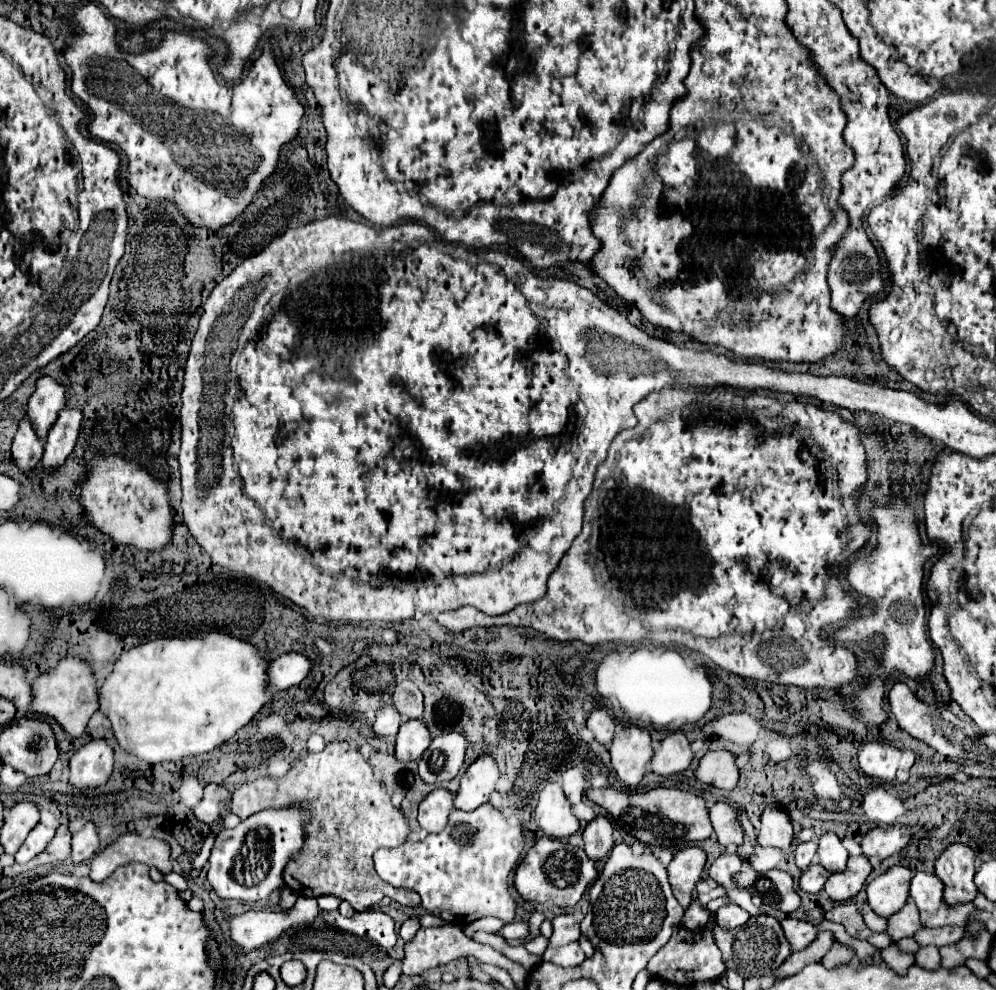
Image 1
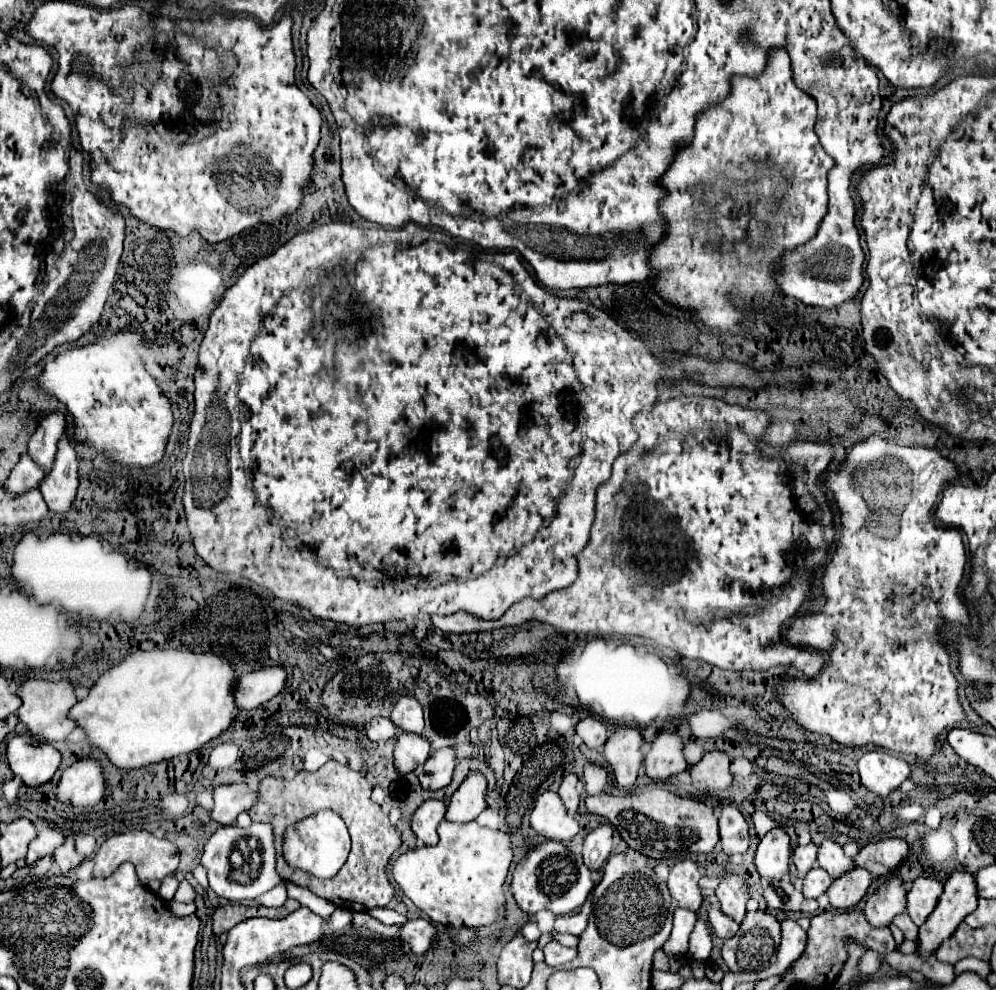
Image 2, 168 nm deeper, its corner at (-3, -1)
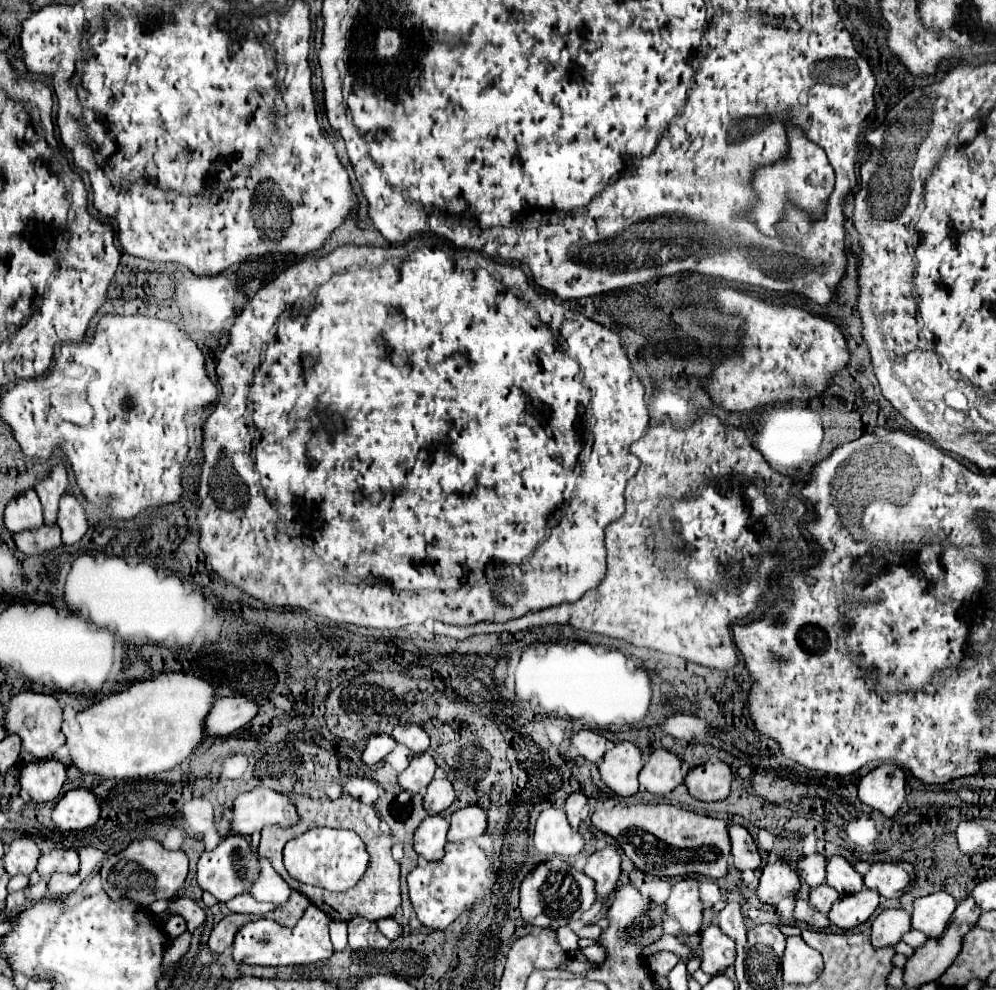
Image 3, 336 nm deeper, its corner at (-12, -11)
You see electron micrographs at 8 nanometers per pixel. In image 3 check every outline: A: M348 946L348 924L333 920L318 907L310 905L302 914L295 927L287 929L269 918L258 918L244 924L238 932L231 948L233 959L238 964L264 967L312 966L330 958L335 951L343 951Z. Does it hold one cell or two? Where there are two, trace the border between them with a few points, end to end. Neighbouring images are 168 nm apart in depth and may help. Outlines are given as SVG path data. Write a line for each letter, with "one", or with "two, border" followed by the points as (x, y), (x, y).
A: two, border (332, 919), (328, 923), (328, 932), (332, 947), (335, 950)

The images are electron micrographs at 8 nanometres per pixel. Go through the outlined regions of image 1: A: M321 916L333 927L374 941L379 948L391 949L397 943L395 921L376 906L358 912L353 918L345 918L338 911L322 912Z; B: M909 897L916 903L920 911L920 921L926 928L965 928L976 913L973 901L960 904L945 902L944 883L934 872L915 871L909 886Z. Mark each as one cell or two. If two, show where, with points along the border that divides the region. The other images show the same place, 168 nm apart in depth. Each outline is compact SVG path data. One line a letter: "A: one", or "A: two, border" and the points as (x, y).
A: one
B: one

